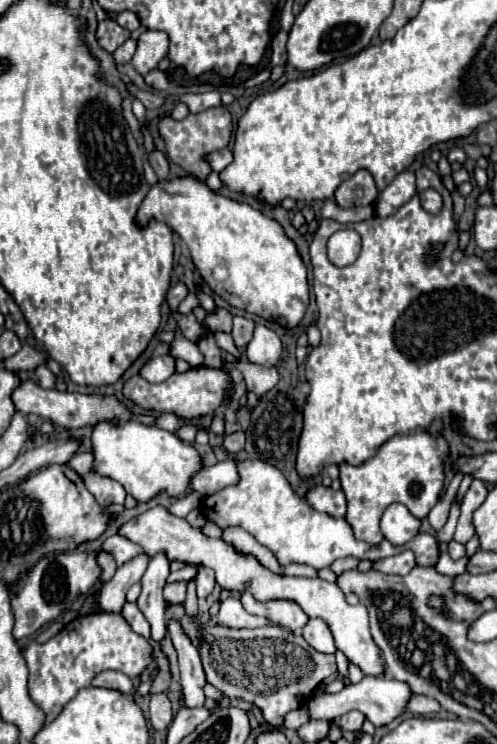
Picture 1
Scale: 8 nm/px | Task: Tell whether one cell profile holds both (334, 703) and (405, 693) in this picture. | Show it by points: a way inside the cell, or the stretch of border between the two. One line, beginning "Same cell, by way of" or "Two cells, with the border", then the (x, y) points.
Same cell, by way of (369, 685)

